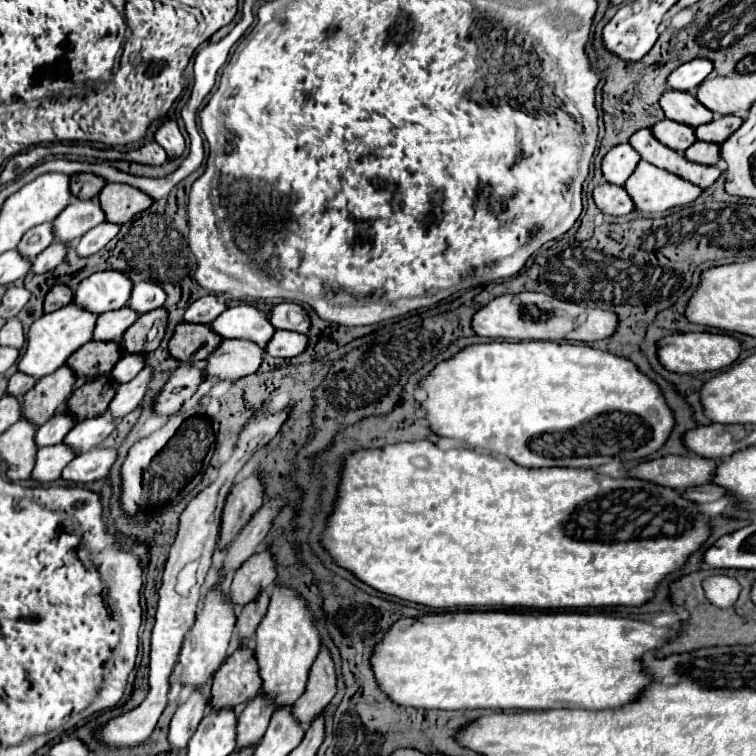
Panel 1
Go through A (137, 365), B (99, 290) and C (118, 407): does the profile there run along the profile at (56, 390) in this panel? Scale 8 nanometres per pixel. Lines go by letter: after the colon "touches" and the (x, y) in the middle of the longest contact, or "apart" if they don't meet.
A: apart
B: apart
C: apart

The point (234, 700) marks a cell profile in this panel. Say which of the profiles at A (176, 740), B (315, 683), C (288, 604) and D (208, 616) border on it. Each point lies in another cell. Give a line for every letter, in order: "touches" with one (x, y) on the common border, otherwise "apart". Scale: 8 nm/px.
A: touches (207, 702)
B: apart
C: touches (256, 668)
D: touches (220, 666)

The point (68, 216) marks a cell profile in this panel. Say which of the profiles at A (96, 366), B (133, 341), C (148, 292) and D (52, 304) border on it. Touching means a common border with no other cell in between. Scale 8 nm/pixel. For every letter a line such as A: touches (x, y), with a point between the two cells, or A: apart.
A: apart
B: apart
C: apart
D: apart

